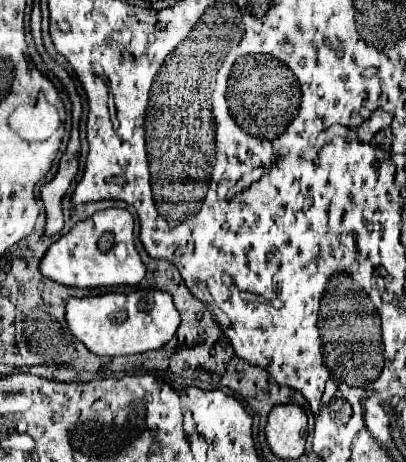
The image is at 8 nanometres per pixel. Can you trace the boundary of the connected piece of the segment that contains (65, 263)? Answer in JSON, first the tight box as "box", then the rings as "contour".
{"box":[39,209,145,289],"contour":[[[105,209],[105,211],[97,211],[95,215],[91,215],[85,221],[75,223],[75,227],[67,233],[61,235],[43,255],[43,259],[39,261],[39,271],[61,285],[67,287],[79,287],[79,289],[95,289],[95,287],[117,287],[117,285],[137,285],[143,281],[145,277],[145,265],[141,263],[141,257],[135,249],[133,243],[133,215],[125,209]]]}

